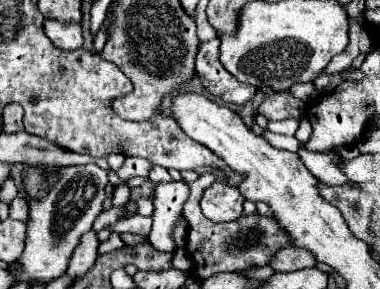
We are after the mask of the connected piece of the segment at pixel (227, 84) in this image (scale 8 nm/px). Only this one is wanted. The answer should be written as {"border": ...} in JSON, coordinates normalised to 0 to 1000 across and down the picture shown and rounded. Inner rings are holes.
{"border":[[[561,131],[550,145],[534,145],[524,159],[518,201],[513,201],[513,249],[529,270],[545,318],[587,353],[608,360],[645,360],[666,339],[676,304],[655,291],[624,284],[576,215],[576,131]]]}

